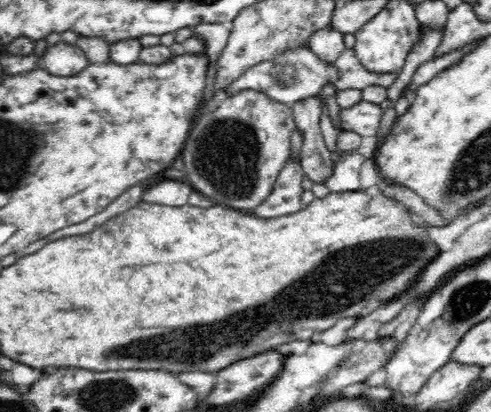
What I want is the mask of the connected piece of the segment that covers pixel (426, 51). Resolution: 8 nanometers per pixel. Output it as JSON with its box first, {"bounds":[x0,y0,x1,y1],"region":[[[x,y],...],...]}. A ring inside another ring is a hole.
{"bounds":[388,26,443,105],"region":[[[420,26],[420,36],[415,47],[405,60],[403,68],[395,78],[395,82],[391,82],[388,89],[388,98],[391,100],[391,105],[395,105],[401,97],[401,90],[409,86],[412,81],[412,76],[415,70],[424,62],[429,62],[435,56],[437,48],[441,46],[443,30],[438,28],[422,28]]]}

